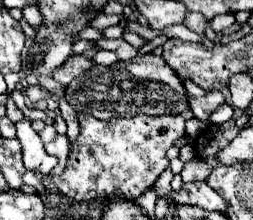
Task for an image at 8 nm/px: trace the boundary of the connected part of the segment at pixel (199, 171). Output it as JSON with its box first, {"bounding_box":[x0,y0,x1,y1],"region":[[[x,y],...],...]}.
{"bounding_box":[181,157,213,183],"region":[[[195,157],[193,161],[185,163],[183,171],[181,171],[181,177],[183,177],[183,183],[191,183],[191,181],[207,181],[207,177],[211,175],[213,167],[209,163],[205,163],[203,159]]]}

